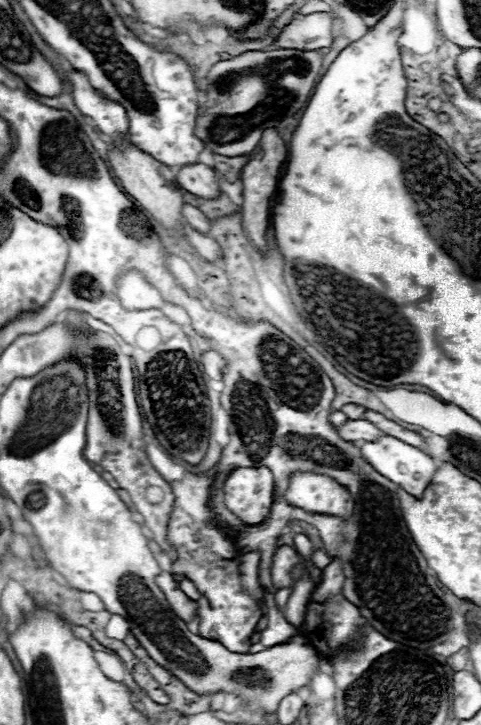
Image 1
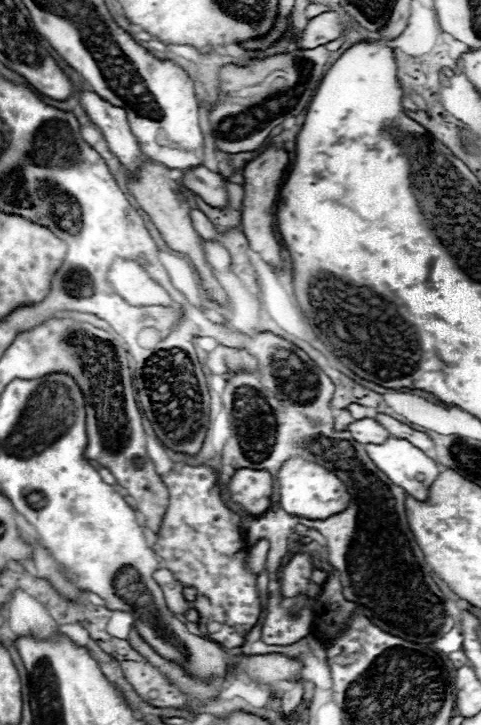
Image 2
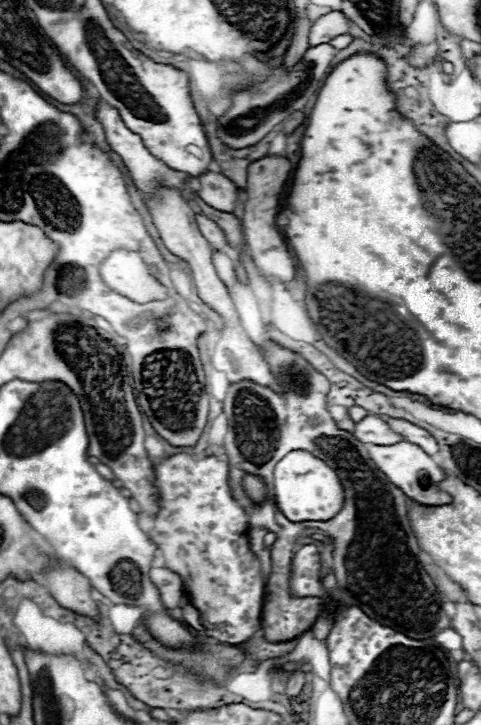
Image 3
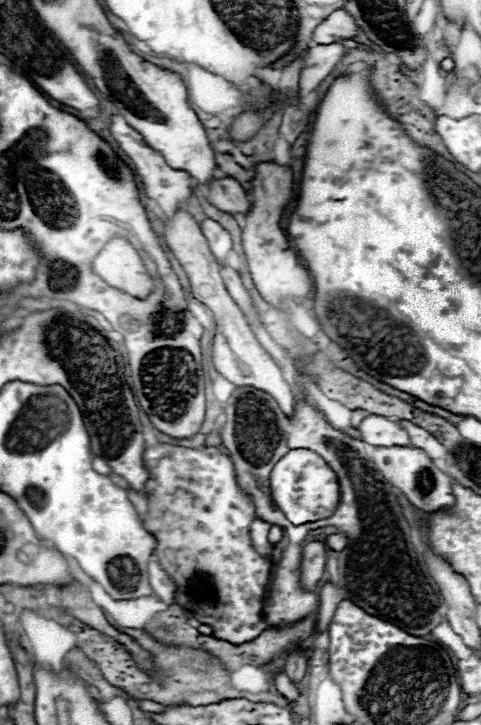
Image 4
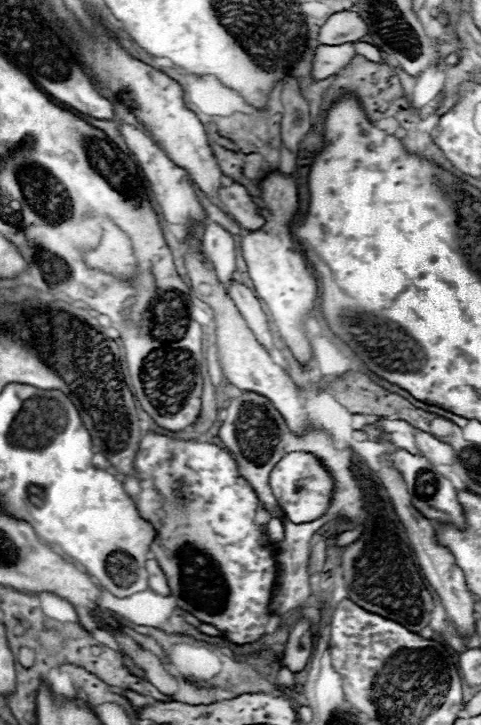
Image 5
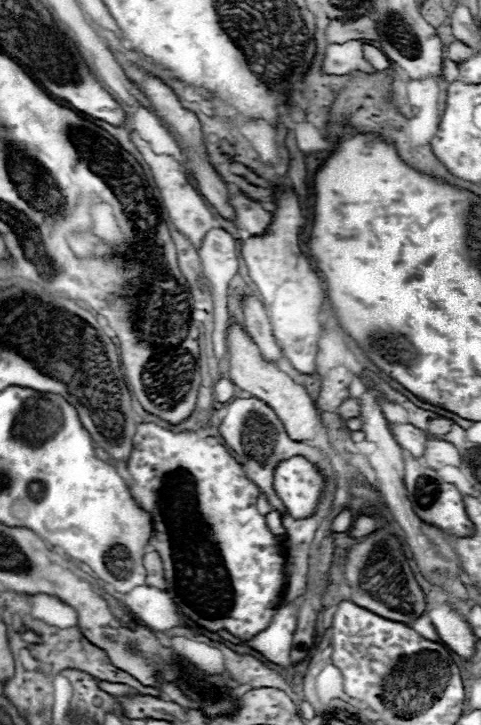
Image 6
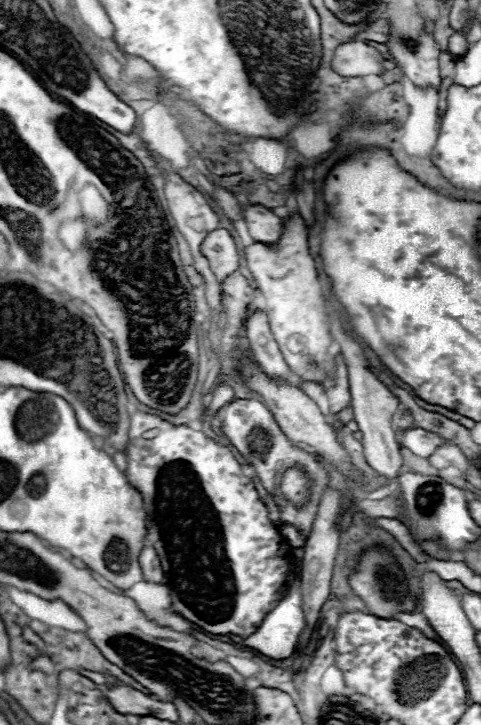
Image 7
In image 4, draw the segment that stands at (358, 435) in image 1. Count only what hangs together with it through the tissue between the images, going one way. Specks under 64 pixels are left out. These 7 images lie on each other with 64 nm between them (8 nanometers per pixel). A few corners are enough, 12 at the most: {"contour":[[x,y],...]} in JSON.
{"contour":[[376,414],[358,430],[374,446],[410,446],[400,424]]}

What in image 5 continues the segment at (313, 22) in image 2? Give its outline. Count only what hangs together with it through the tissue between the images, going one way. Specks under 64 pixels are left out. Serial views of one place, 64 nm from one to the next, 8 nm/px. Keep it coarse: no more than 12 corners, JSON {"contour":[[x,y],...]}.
{"contour":[[336,12],[320,28],[322,44],[358,42],[368,26]]}

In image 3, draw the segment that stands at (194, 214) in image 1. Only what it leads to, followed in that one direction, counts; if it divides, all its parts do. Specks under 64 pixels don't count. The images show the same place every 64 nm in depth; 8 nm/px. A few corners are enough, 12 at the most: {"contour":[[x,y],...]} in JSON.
{"contour":[[196,216],[202,236],[212,244],[214,250],[228,246],[222,228],[206,218]]}

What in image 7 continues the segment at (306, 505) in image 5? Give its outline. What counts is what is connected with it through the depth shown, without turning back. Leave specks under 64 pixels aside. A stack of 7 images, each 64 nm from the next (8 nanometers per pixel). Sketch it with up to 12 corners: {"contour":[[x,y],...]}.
{"contour":[[288,470],[282,492],[296,504],[304,502],[308,484],[302,472]]}

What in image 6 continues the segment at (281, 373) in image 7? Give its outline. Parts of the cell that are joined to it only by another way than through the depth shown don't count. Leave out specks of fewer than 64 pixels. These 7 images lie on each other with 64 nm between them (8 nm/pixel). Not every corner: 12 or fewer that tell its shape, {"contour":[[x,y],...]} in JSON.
{"contour":[[242,298],[244,326],[264,360],[278,364],[282,350],[258,298]]}

